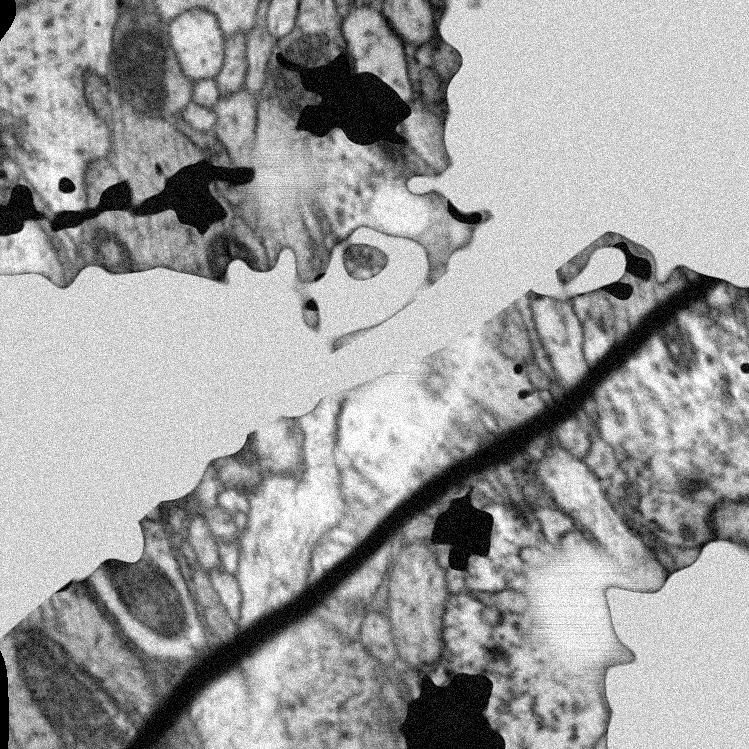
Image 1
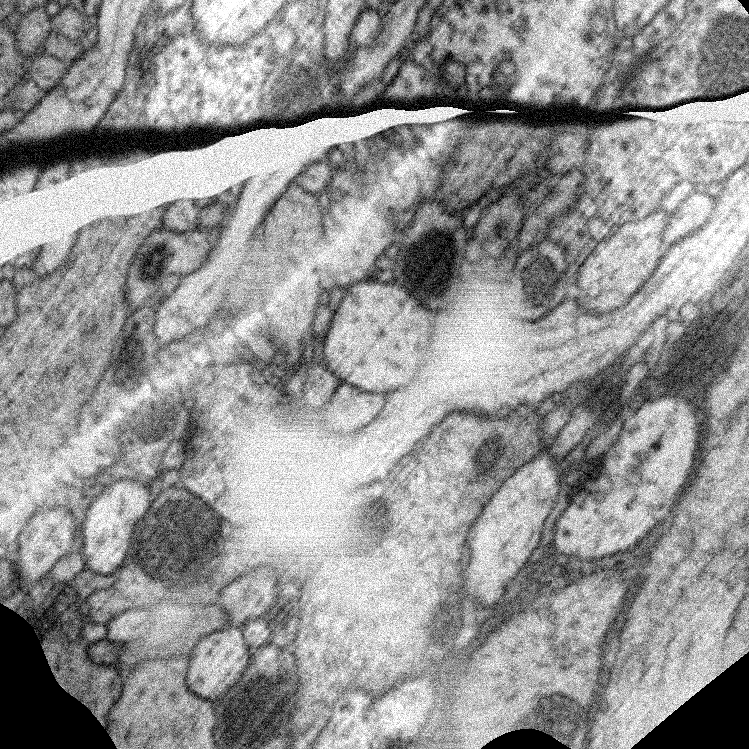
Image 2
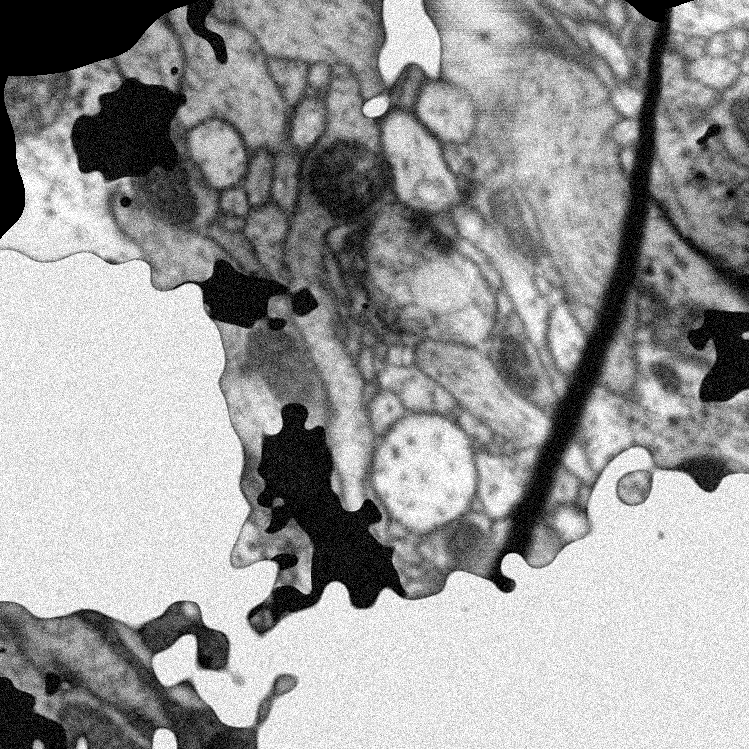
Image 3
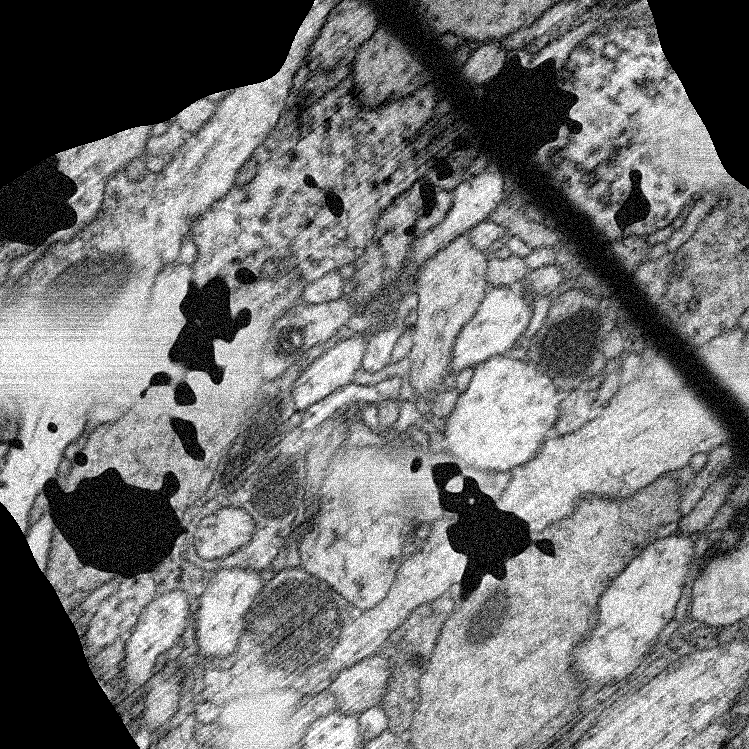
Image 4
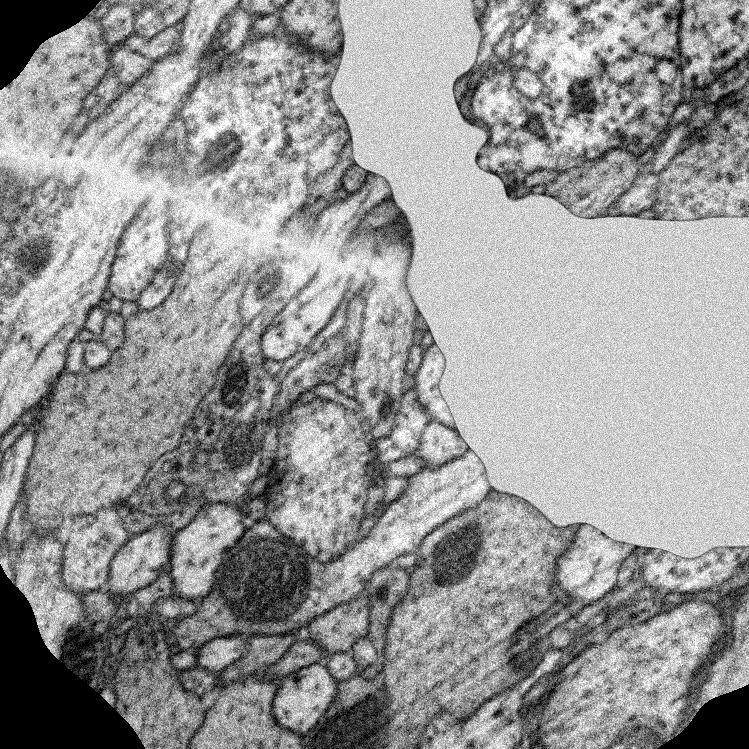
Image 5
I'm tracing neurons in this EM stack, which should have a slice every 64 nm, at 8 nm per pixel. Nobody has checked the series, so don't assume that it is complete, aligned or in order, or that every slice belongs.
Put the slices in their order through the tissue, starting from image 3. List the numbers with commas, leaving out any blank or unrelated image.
3, 1, 5, 2, 4

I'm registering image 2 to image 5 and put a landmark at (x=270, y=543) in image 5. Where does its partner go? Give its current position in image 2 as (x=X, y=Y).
(x=185, y=507)

